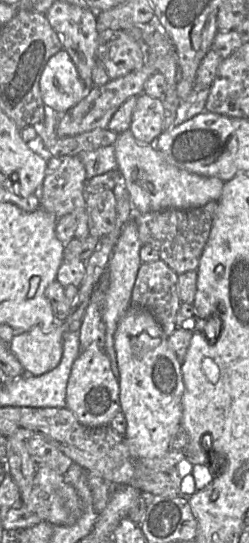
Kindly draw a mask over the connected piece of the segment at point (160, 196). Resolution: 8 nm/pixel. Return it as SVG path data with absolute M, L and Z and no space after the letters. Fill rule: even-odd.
M129 129L118 134L113 146L117 169L125 180L135 213L193 209L211 201L218 201L222 195L224 181L191 173L169 164L153 142L140 144Z

